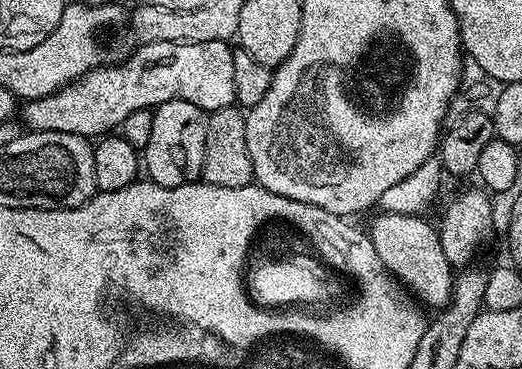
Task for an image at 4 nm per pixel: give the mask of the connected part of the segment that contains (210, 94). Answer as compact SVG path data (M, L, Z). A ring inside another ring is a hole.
M147 41L139 44L122 64L105 65L94 69L88 75L81 77L79 81L64 86L52 95L25 102L26 121L24 120L24 125L27 130L40 133L71 133L77 137L98 139L103 135L113 134L122 126L124 119L128 119L128 115L132 115L132 111L153 110L160 103L172 99L184 99L188 103L196 103L196 107L207 111L223 109L235 104L236 79L232 67L233 58L234 49L225 41L196 43L195 45Z

